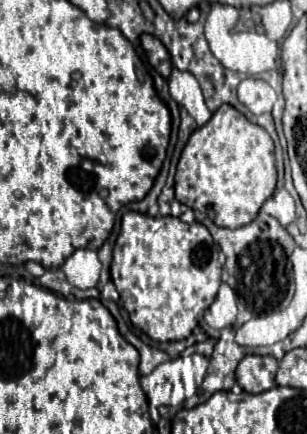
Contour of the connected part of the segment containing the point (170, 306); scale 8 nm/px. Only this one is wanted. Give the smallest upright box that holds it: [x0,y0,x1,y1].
[110,212,222,342]

